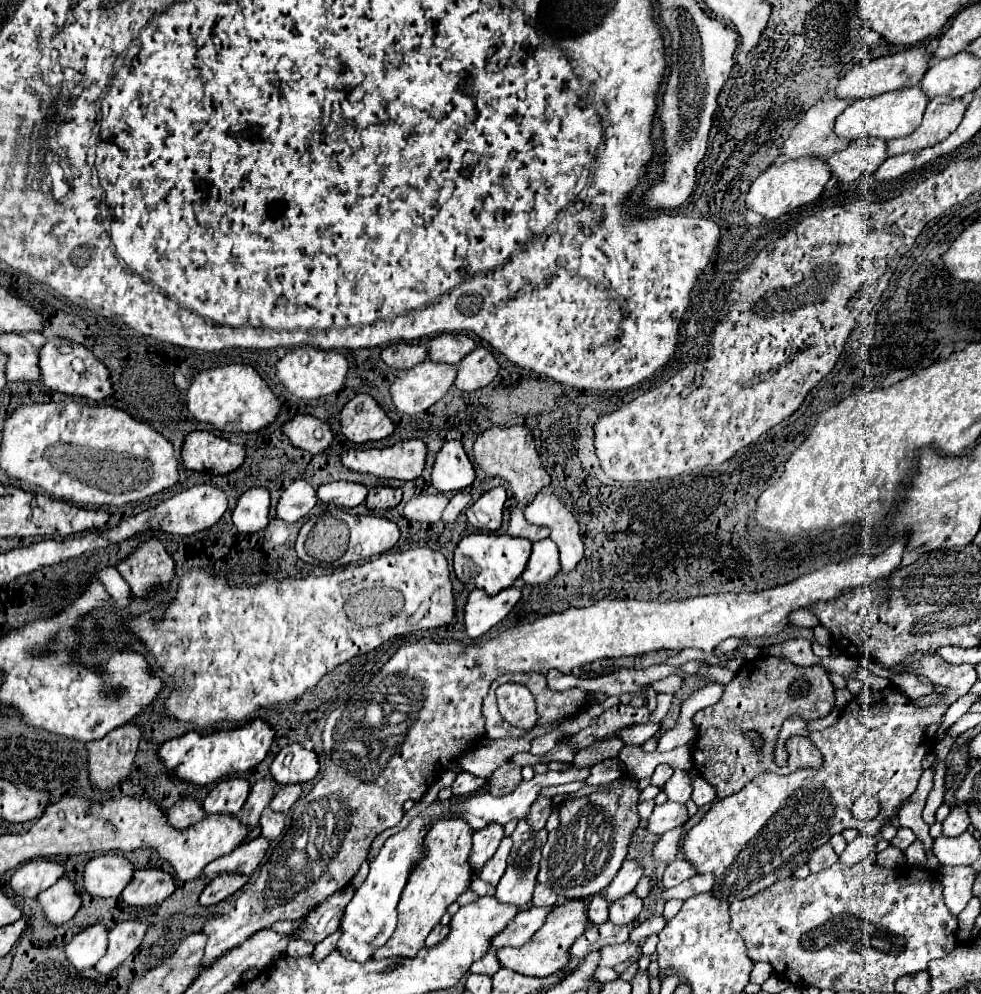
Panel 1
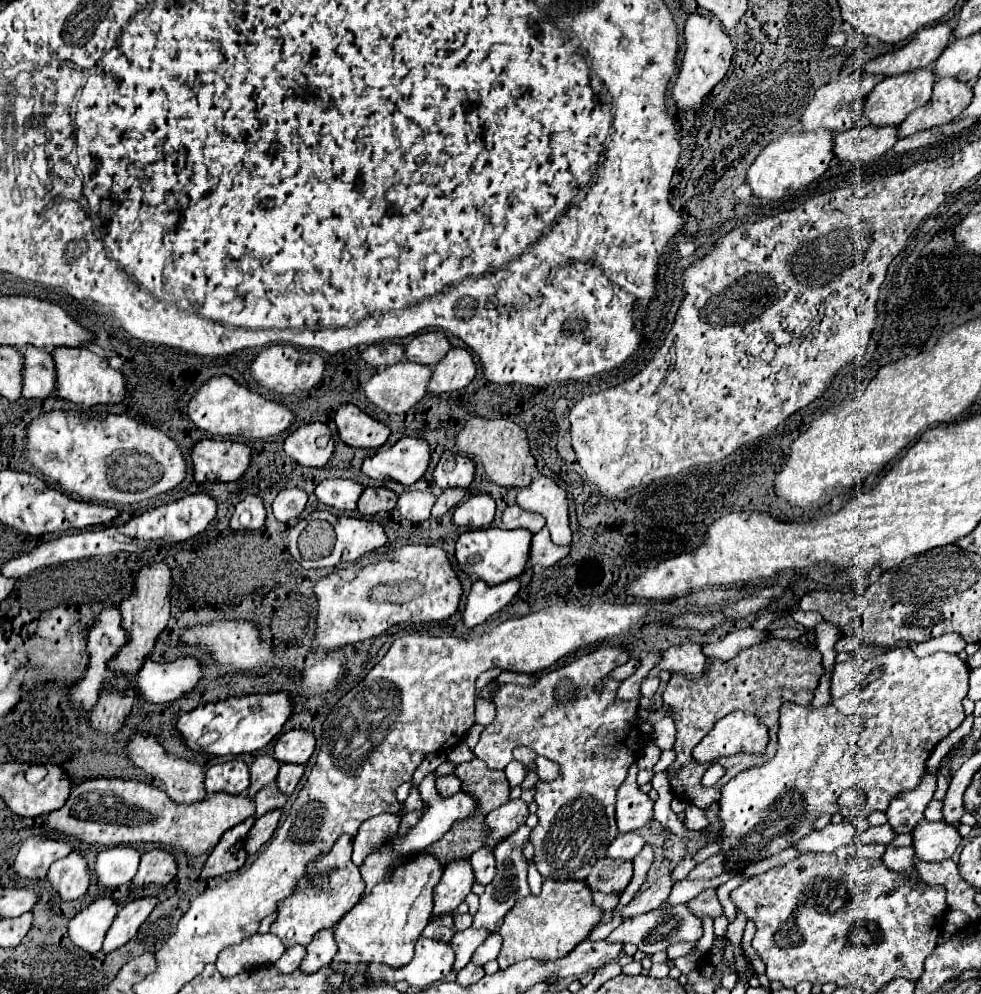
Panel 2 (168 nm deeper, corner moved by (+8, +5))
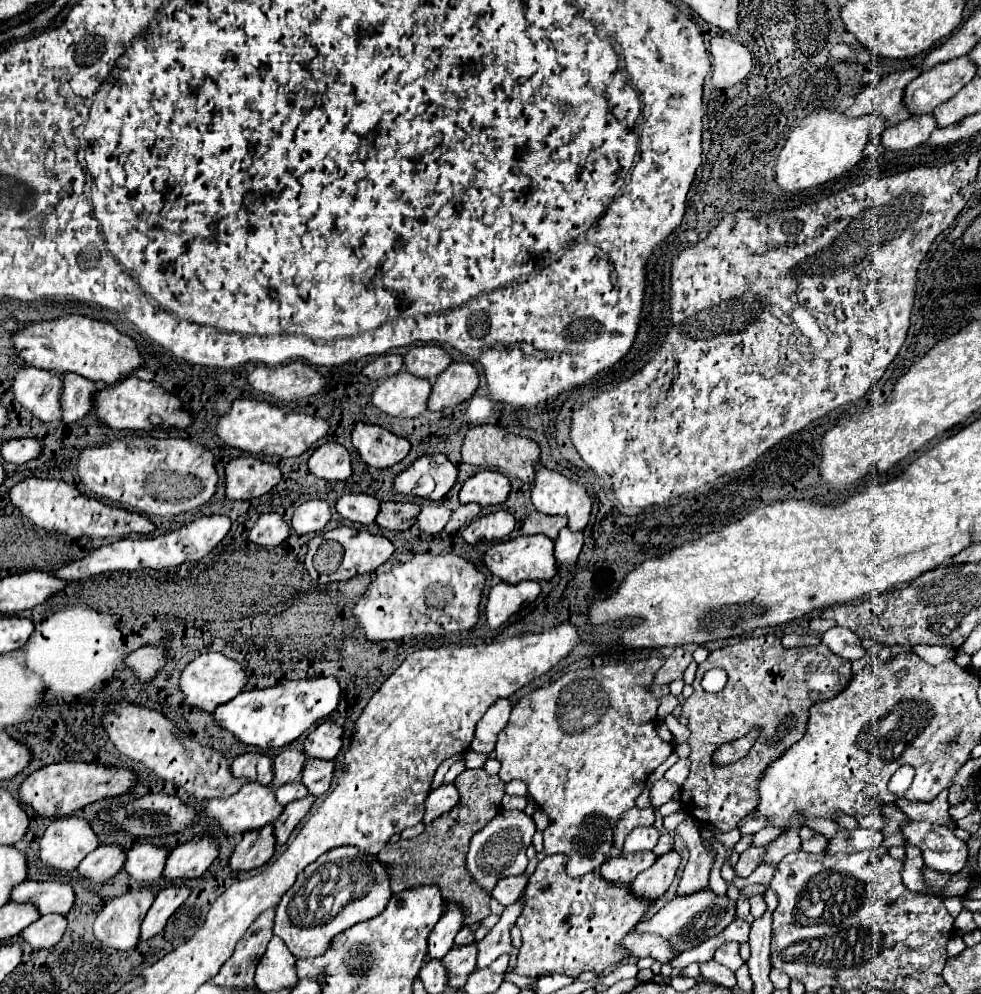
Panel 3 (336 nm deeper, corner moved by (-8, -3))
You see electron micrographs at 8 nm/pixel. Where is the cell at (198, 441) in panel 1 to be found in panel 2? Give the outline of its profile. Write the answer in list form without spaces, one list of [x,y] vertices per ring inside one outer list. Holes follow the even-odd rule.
[[[202,440],[192,448],[194,480],[236,482],[250,466],[250,446],[230,440]]]

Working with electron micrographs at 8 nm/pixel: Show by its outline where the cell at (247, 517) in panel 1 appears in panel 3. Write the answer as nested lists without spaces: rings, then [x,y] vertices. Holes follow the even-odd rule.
[[[262,514],[254,528],[250,530],[250,540],[260,546],[278,546],[290,534],[290,526],[280,514]]]

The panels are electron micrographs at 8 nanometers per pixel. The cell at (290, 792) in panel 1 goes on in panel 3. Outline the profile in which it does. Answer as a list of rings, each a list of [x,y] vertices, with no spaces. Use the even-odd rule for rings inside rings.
[[[308,760],[302,770],[302,784],[308,788],[310,796],[322,796],[330,788],[334,762],[320,762],[320,760]]]

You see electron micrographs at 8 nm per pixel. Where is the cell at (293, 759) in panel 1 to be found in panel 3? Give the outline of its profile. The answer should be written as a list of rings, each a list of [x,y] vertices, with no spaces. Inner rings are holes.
[[[332,722],[318,724],[304,740],[304,754],[316,760],[334,760],[342,746],[342,728]]]

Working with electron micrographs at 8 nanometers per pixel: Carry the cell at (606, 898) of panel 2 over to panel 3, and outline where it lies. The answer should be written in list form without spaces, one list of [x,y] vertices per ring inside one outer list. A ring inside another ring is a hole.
[[[676,850],[660,856],[652,868],[636,876],[636,880],[630,886],[632,896],[636,896],[638,900],[646,900],[646,902],[658,900],[672,884],[678,864],[680,864],[680,854]]]

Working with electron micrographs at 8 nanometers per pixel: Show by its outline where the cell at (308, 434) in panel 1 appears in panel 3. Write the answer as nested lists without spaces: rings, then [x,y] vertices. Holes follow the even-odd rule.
[[[326,442],[314,450],[308,468],[314,476],[324,480],[346,480],[352,474],[350,452],[342,444]]]

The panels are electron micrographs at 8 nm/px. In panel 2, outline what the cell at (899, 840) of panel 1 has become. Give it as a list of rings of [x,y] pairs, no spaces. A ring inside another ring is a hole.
[[[882,824],[882,826],[870,826],[868,830],[858,830],[856,832],[856,844],[858,846],[864,846],[864,844],[874,844],[874,842],[880,842],[880,844],[890,844],[894,840],[894,832],[890,826]]]

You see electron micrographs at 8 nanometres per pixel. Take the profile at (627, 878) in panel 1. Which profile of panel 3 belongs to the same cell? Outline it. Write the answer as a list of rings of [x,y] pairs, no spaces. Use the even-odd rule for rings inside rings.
[[[654,826],[636,828],[636,830],[632,830],[632,834],[628,834],[628,838],[624,842],[624,852],[648,852],[648,850],[654,850],[654,846],[658,844],[658,838],[660,838],[660,832]]]

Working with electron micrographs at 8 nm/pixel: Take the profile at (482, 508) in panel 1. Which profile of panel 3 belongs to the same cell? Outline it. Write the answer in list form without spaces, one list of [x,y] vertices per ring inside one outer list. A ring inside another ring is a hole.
[[[496,510],[486,516],[476,518],[468,528],[462,532],[468,544],[476,544],[480,540],[496,540],[504,538],[514,530],[514,516],[506,510]]]

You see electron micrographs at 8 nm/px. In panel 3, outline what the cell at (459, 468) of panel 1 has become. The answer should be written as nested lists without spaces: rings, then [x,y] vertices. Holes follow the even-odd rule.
[[[480,470],[470,476],[460,488],[460,502],[478,502],[480,506],[492,506],[506,500],[510,492],[510,480],[496,470]]]

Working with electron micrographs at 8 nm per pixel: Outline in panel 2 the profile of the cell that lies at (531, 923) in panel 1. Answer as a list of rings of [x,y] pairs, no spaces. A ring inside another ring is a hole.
[[[466,928],[466,930],[460,930],[452,940],[450,940],[450,946],[456,954],[456,960],[454,960],[454,972],[458,972],[474,954],[474,950],[486,940],[488,932],[484,930],[474,930],[474,928]]]

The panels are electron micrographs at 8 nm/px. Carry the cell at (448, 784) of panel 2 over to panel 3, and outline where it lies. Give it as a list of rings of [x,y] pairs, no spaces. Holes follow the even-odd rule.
[[[442,784],[434,792],[428,794],[426,798],[426,814],[424,814],[424,824],[430,824],[436,816],[452,810],[460,802],[458,788],[454,784]]]

